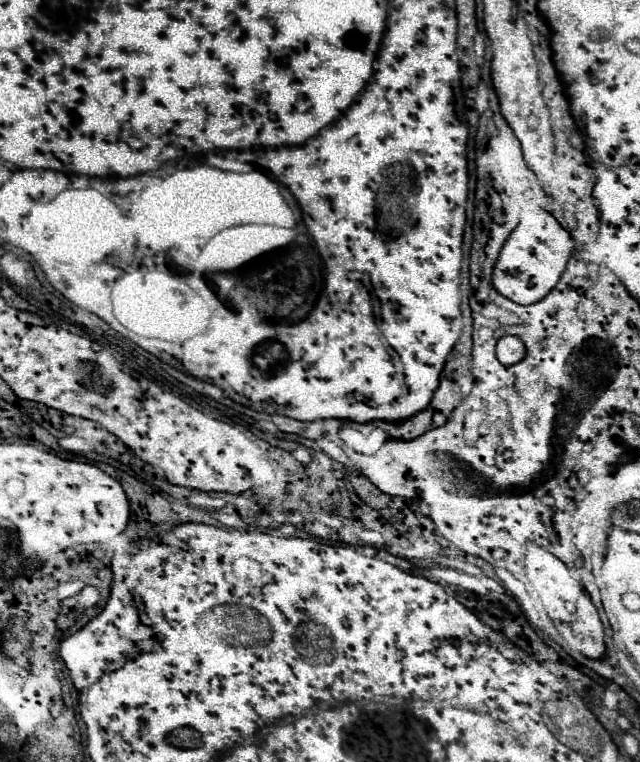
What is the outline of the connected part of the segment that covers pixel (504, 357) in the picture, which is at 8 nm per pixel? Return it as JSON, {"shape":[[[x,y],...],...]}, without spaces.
{"shape":[[[502,336],[496,344],[496,358],[504,364],[516,364],[524,358],[524,346],[516,336]]]}

